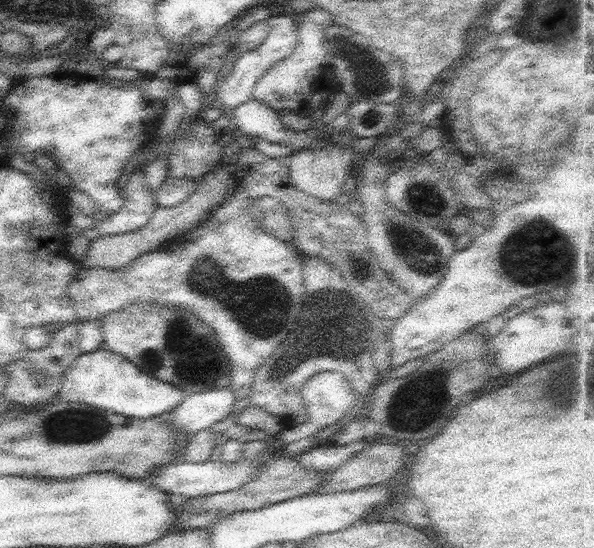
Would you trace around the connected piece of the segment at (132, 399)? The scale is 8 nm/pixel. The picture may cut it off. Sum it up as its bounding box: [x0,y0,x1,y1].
[57,346,187,419]

